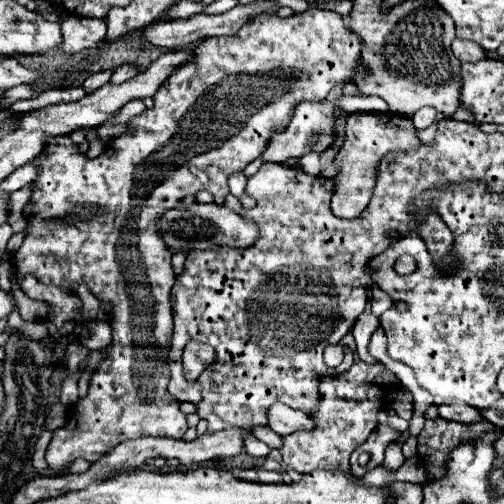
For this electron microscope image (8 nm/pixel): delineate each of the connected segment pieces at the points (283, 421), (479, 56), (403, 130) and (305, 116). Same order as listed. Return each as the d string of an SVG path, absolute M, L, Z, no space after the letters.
M273 404L269 410L267 410L267 426L285 436L285 434L291 434L295 430L309 430L313 428L313 420L309 418L309 414L301 412L301 410L293 410L285 404Z
M455 40L453 44L453 54L461 60L461 62L475 62L475 60L483 60L487 58L487 52L475 44L475 42L463 42L463 40Z
M351 114L345 124L345 142L335 156L337 174L331 178L335 192L331 198L331 210L339 218L357 218L367 207L375 187L379 164L391 150L421 148L423 142L417 138L417 128L411 118L399 114Z
M301 102L297 104L295 116L289 122L289 126L283 132L275 132L275 136L271 136L271 142L267 142L267 148L261 158L271 162L285 162L291 156L301 158L309 150L321 152L333 142L333 124L335 124L335 118L333 118L331 102Z

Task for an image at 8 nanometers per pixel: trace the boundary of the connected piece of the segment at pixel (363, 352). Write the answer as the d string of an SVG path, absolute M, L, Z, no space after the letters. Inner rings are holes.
M370 313L361 315L353 327L353 336L356 342L359 358L365 362L369 362L369 364L373 363L375 358L369 354L367 346L373 332L379 325L379 317Z

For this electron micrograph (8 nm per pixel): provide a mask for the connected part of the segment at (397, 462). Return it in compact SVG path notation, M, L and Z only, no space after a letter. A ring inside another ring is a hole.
M389 444L389 448L386 448L385 458L383 466L389 468L389 470L397 470L401 468L405 462L405 456L401 452L401 446L399 444Z

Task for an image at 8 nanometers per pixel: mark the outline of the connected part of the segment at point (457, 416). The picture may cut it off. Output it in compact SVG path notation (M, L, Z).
M445 402L445 404L441 404L439 406L439 416L447 418L447 420L457 420L457 422L463 422L463 424L475 424L475 422L483 420L481 410L471 408L467 404L461 404L461 402Z

